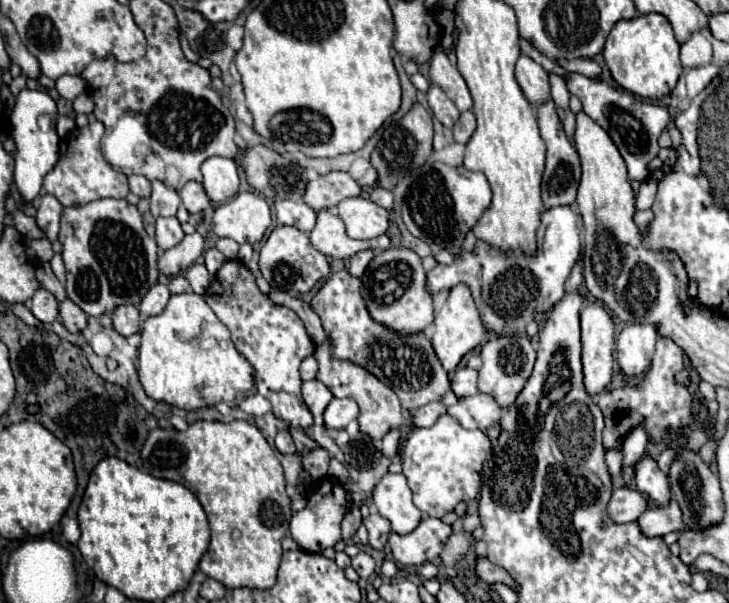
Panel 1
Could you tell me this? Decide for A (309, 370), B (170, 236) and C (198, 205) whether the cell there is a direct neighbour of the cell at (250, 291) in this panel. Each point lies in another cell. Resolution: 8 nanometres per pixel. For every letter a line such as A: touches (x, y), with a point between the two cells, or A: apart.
A: touches (299, 367)
B: apart
C: apart

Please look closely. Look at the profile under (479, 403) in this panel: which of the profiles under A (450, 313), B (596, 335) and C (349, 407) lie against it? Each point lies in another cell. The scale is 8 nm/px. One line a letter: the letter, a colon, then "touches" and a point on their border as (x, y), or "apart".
A: apart
B: apart
C: apart

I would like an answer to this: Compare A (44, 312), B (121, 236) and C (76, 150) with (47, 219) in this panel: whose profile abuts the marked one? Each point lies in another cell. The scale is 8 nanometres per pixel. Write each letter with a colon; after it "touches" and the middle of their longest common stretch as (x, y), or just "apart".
A: apart
B: touches (59, 222)
C: touches (56, 198)

